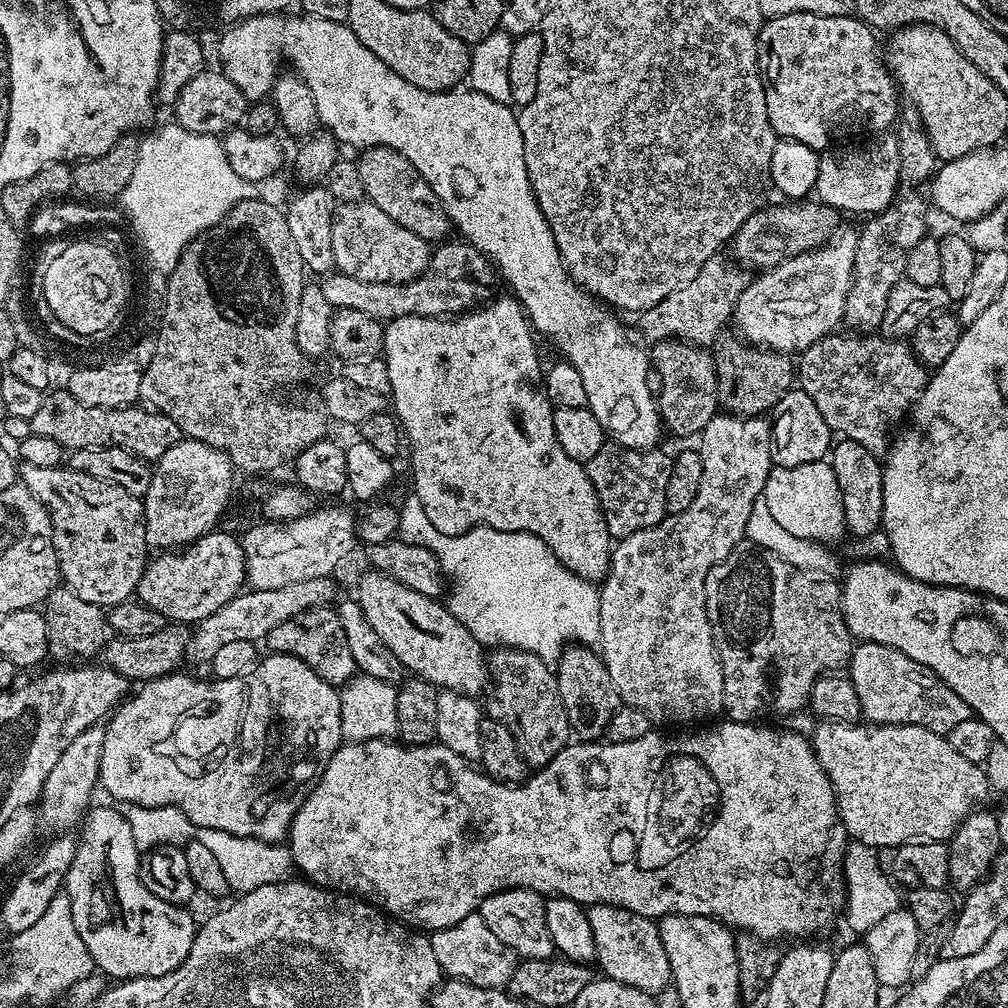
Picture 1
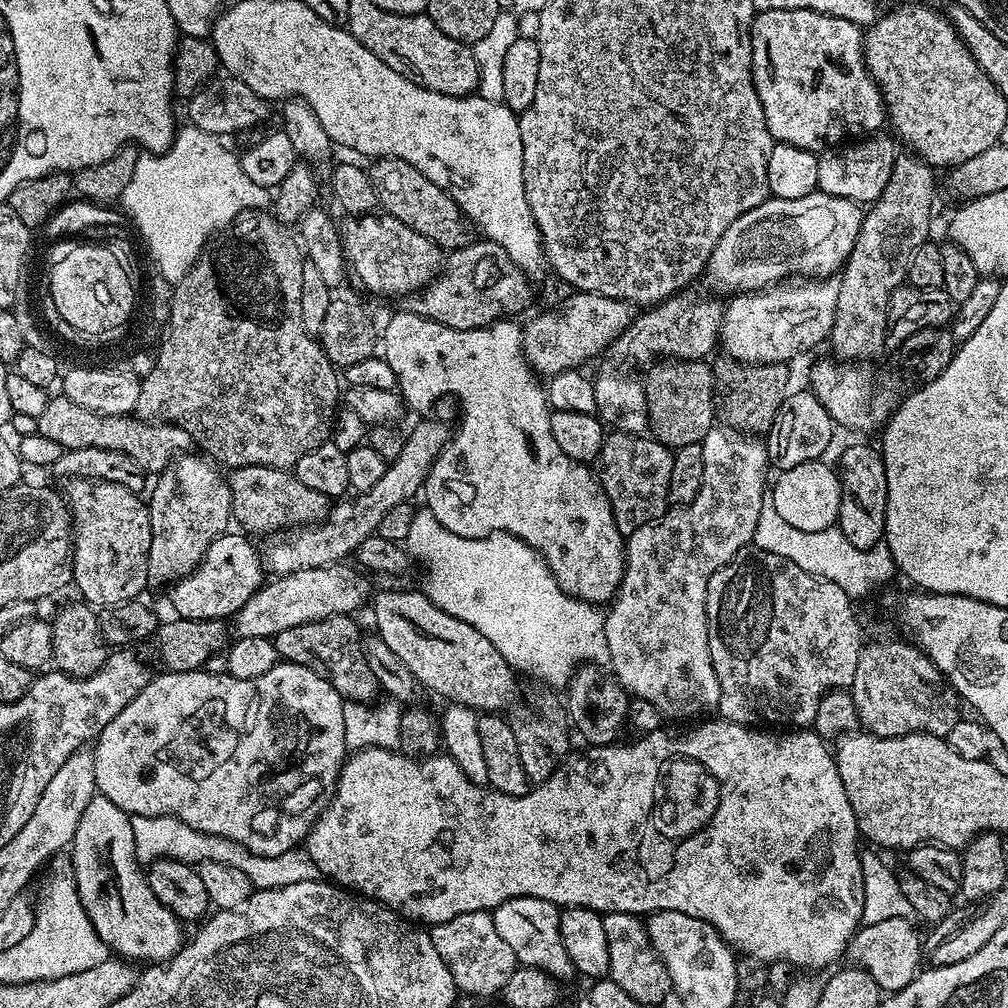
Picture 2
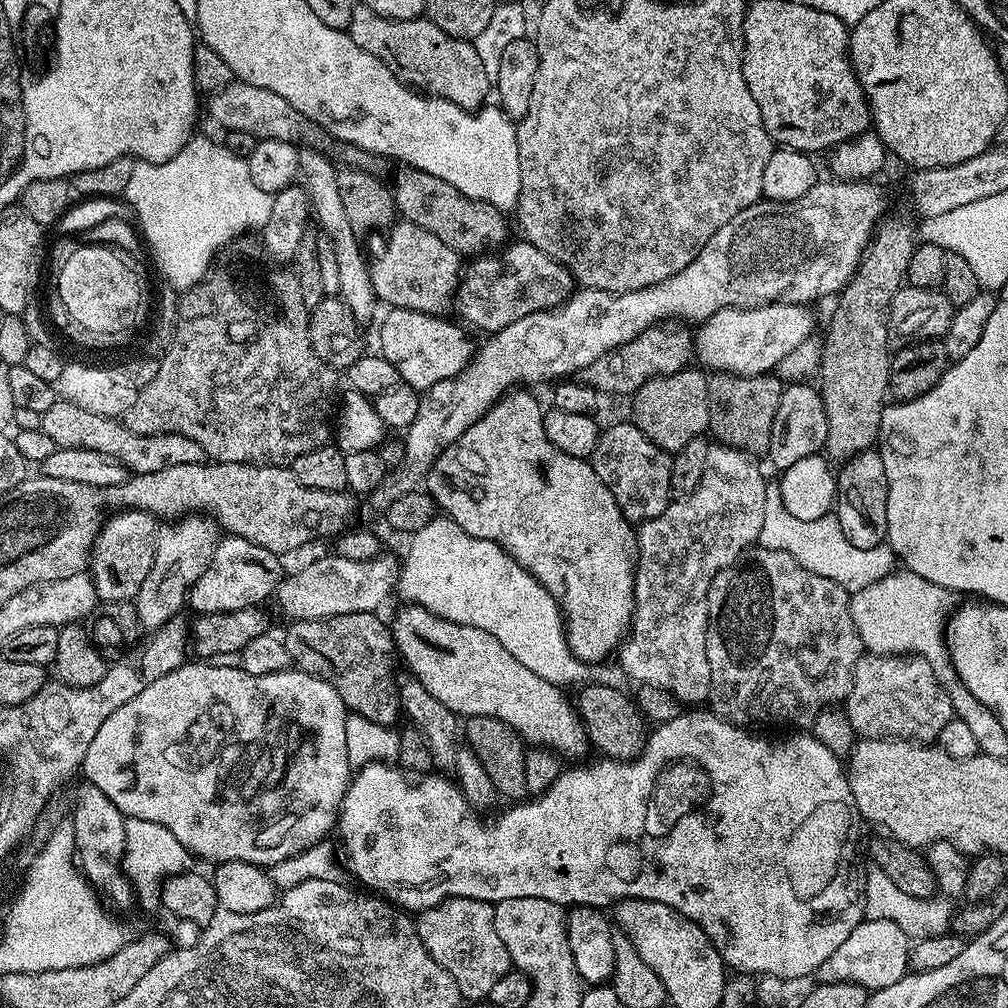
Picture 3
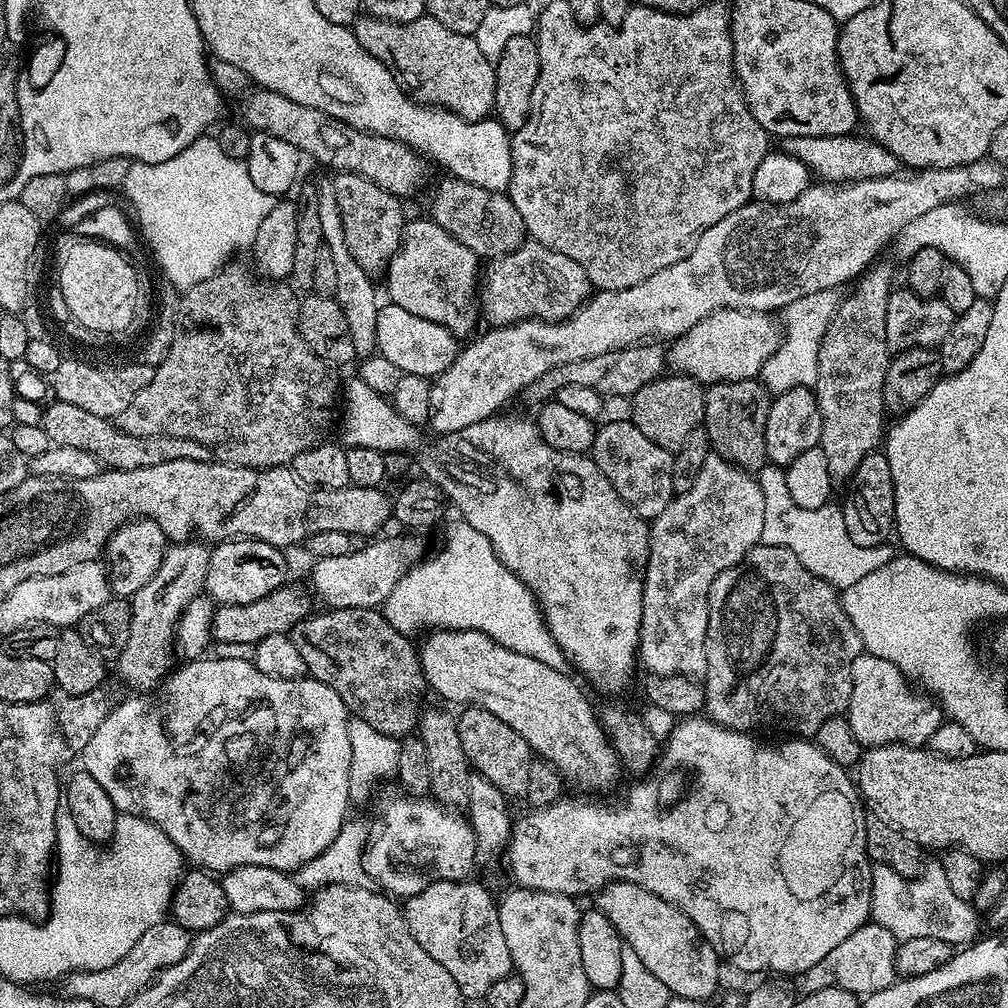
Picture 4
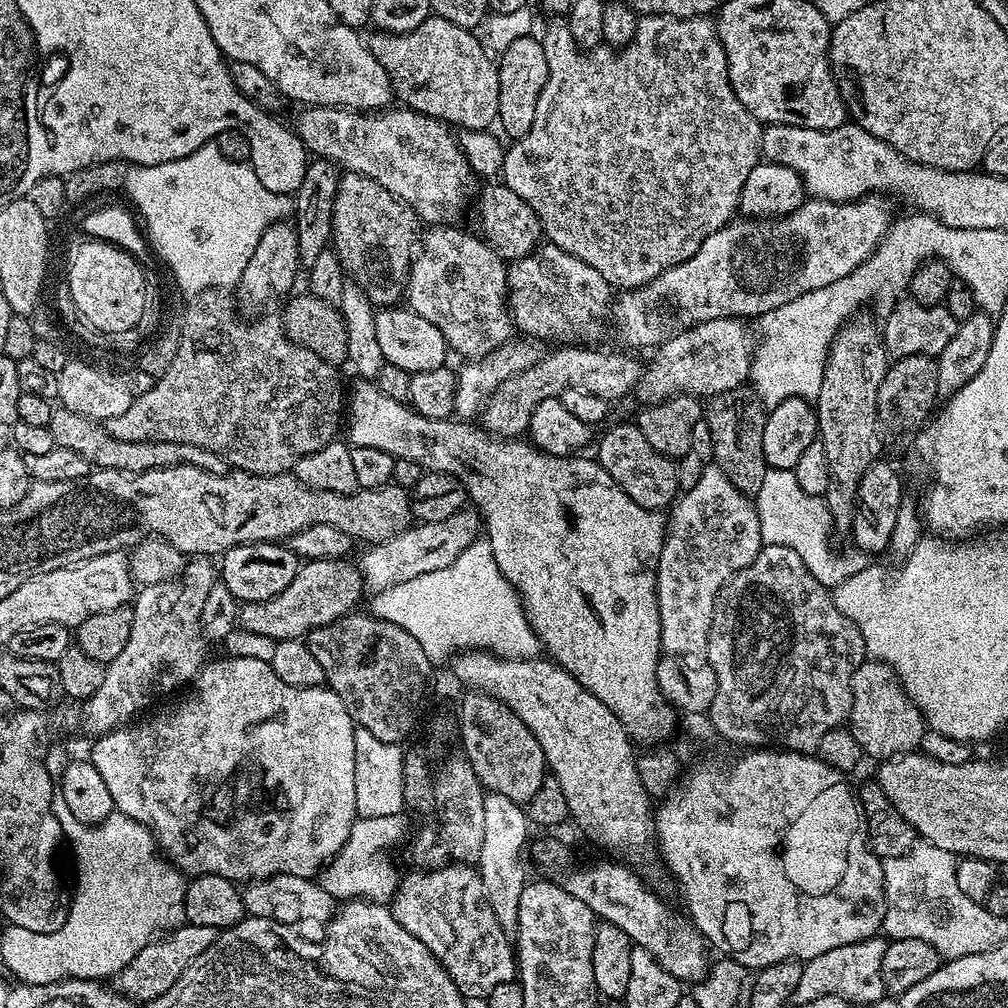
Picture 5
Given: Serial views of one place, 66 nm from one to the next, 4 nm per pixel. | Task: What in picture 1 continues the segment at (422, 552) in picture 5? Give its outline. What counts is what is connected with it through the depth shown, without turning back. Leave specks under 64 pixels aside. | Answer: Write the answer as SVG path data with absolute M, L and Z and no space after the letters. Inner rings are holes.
M323 576L322 578L306 578L306 582L292 582L290 586L282 586L279 590L244 590L235 596L222 610L214 610L210 618L199 621L190 632L190 652L194 657L211 661L218 649L227 646L230 642L267 641L270 630L274 626L282 626L290 618L312 608L322 608L331 605L337 599L335 579Z

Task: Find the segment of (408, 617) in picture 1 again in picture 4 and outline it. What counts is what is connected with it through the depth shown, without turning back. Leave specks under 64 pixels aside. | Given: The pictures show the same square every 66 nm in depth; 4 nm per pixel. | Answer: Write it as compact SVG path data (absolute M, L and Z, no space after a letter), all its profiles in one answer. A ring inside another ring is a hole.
M442 628L432 630L427 633L428 636L424 640L424 645L419 645L420 665L424 671L424 678L429 689L432 688L444 700L453 700L459 706L471 706L474 708L485 708L490 710L490 714L494 714L498 718L502 718L502 722L506 722L506 726L510 726L510 730L518 730L518 734L522 734L522 738L526 738L526 742L532 748L533 753L541 760L548 760L553 766L560 771L561 776L569 785L577 784L584 794L604 794L600 792L608 792L616 784L616 779L622 773L622 765L619 758L616 757L616 750L608 741L608 734L605 728L600 724L600 718L597 709L592 709L592 704L588 701L588 696L567 676L567 671L551 668L546 666L544 662L538 662L534 658L526 658L526 654L518 654L514 650L510 650L506 646L502 646L498 642L494 642L494 638L490 638L486 634L482 634L478 630L454 630L453 628Z

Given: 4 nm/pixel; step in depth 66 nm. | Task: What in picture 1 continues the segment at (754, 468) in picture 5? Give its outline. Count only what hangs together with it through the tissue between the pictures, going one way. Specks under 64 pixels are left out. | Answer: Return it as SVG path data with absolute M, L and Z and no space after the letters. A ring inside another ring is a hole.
M721 335L714 345L719 407L733 416L764 416L794 388L794 360L791 355L757 348L739 335Z

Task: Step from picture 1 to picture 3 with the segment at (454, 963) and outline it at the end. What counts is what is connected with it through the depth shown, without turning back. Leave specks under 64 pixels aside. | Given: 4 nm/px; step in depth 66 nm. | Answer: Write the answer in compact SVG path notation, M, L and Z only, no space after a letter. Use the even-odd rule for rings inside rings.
M458 898L444 900L415 917L416 933L438 965L454 978L465 1001L487 1001L490 989L513 967L502 938L494 926L495 907L485 900Z

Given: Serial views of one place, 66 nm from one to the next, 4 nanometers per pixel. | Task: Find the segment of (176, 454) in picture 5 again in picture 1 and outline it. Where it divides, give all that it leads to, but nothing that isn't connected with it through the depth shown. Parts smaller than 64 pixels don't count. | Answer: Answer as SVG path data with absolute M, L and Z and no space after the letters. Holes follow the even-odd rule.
M67 390L56 391L49 391L40 409L34 413L31 420L32 432L51 438L66 450L77 452L83 448L121 448L138 458L155 462L182 438L181 430L174 418L147 406L86 406L86 402L78 402L78 398L74 398L74 394Z

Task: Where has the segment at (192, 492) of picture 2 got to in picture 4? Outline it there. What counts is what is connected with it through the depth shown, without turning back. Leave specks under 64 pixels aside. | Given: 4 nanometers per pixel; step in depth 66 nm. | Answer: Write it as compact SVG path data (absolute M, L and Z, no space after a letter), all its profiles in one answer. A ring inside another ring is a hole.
M176 542L169 547L162 558L162 566L158 566L156 576L142 590L138 590L132 597L132 621L130 622L130 639L126 646L118 653L120 660L120 676L132 687L136 694L147 694L154 688L160 687L161 680L173 671L172 652L174 656L174 641L178 636L180 617L184 614L184 608L191 603L193 598L204 592L206 574L210 570L210 558L212 548L204 542Z

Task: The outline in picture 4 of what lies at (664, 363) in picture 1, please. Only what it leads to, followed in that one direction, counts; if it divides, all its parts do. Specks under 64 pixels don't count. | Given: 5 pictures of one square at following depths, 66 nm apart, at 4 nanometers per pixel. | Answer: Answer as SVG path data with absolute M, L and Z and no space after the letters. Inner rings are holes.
M665 374L658 380L651 380L642 390L631 396L632 413L630 419L650 442L658 442L667 452L675 454L690 438L690 430L701 427L704 422L705 385L694 378L679 374Z

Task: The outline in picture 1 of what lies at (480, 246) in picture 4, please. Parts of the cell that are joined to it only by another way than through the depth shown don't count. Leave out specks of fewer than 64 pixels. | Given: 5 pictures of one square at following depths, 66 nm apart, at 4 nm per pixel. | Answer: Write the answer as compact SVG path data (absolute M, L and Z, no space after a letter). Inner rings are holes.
M365 148L359 153L358 163L362 174L362 184L367 203L378 206L385 214L390 214L398 226L406 226L418 238L429 242L444 242L449 239L448 231L454 225L448 219L444 203L434 194L430 182L418 174L418 170L398 150L389 148Z

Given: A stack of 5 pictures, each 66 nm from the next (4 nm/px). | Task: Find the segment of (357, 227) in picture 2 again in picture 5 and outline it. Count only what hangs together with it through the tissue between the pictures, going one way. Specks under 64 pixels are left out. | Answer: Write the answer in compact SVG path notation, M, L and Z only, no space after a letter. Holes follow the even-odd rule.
M432 226L427 229L428 233L425 236L423 233L422 239L418 244L418 251L415 253L412 262L412 267L408 269L406 304L412 311L417 312L422 318L426 318L426 322L434 322L434 326L438 326L438 330L442 330L442 338L447 342L449 349L455 355L457 352L458 355L464 356L463 358L479 358L491 354L496 348L500 348L513 339L514 323L512 321L512 314L508 311L509 265L479 235L467 236L462 229L456 227L460 226Z

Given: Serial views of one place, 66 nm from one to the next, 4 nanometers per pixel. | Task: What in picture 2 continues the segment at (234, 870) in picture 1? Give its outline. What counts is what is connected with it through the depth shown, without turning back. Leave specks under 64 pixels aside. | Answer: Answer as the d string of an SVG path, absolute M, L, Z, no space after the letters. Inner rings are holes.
M134 816L132 817L132 829L134 830L136 858L144 866L162 858L186 862L193 866L199 865L201 860L213 860L222 862L222 866L242 870L242 874L246 874L246 878L256 890L294 886L294 882L315 880L318 876L316 864L310 858L310 854L299 847L286 850L286 854L259 856L246 850L241 844L235 844L232 840L202 834L173 816Z

